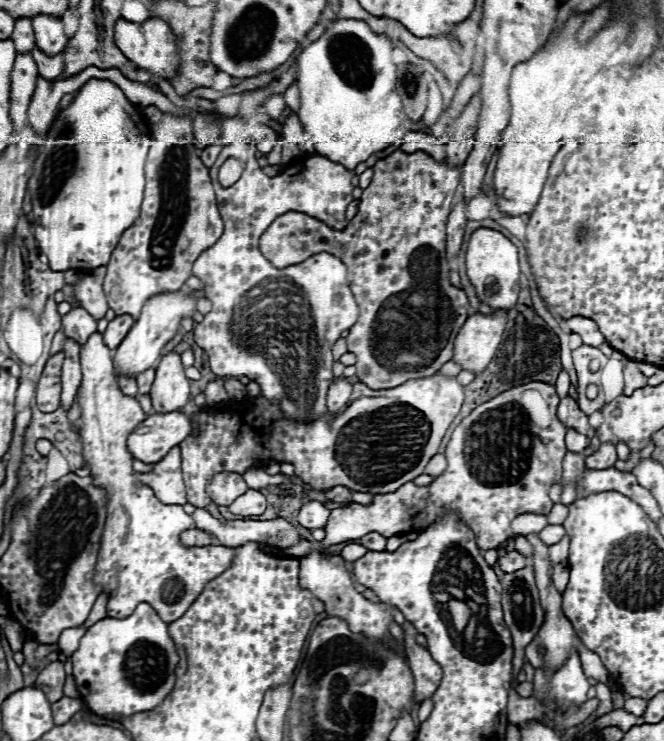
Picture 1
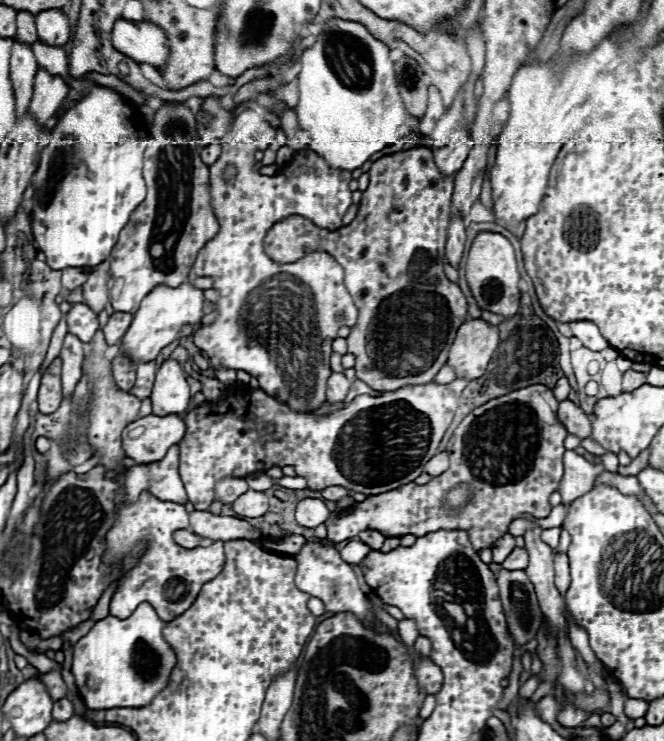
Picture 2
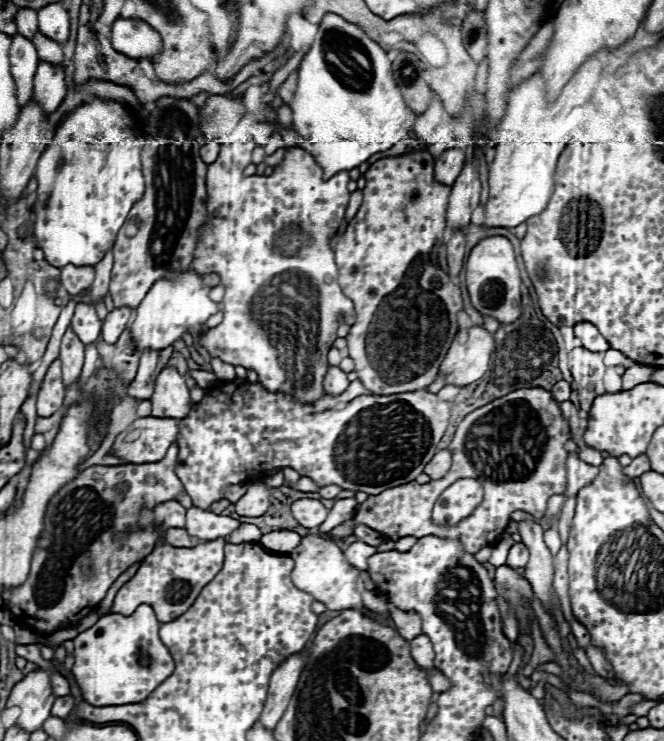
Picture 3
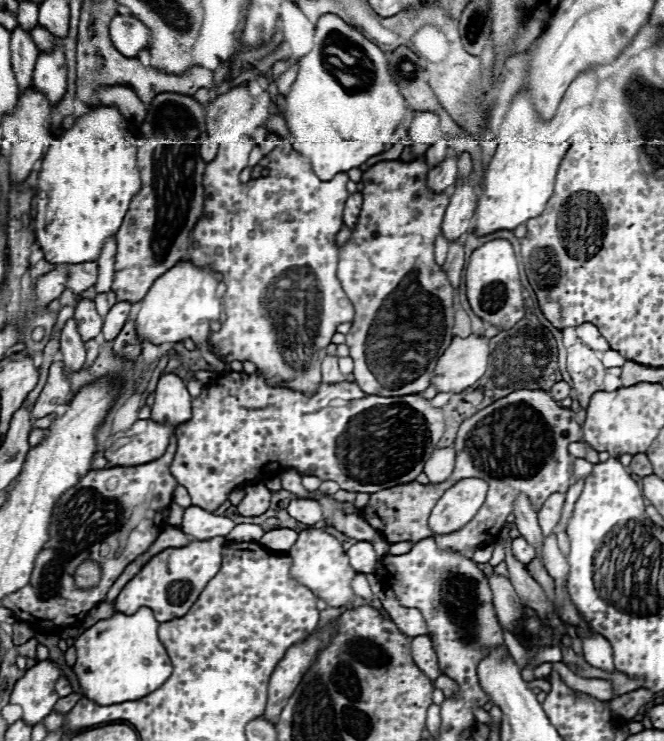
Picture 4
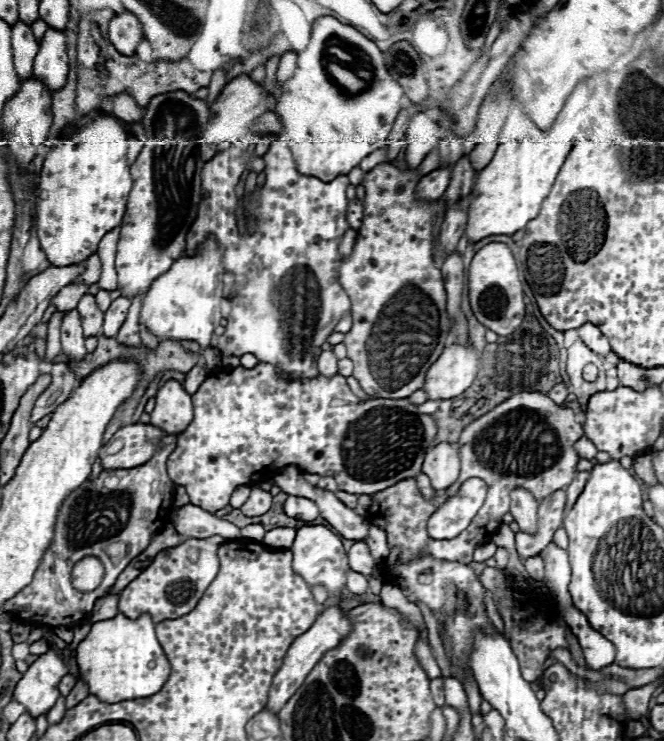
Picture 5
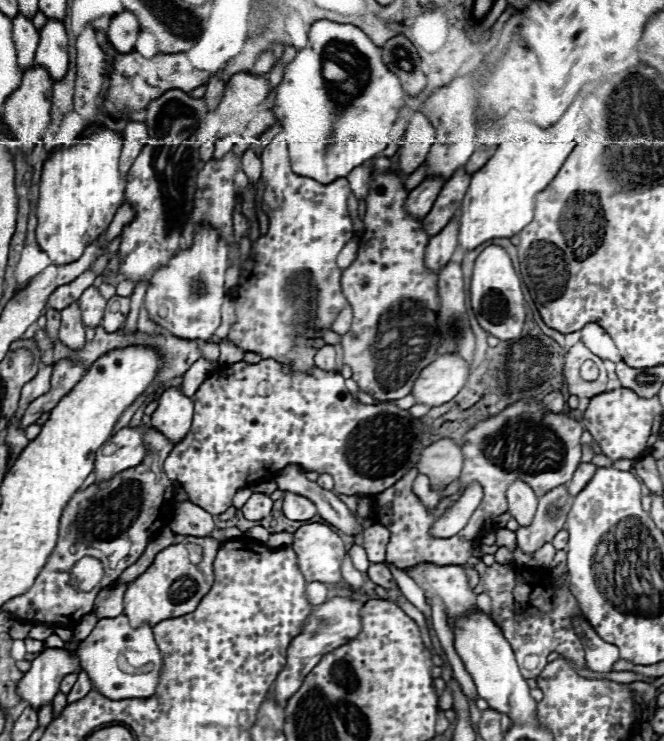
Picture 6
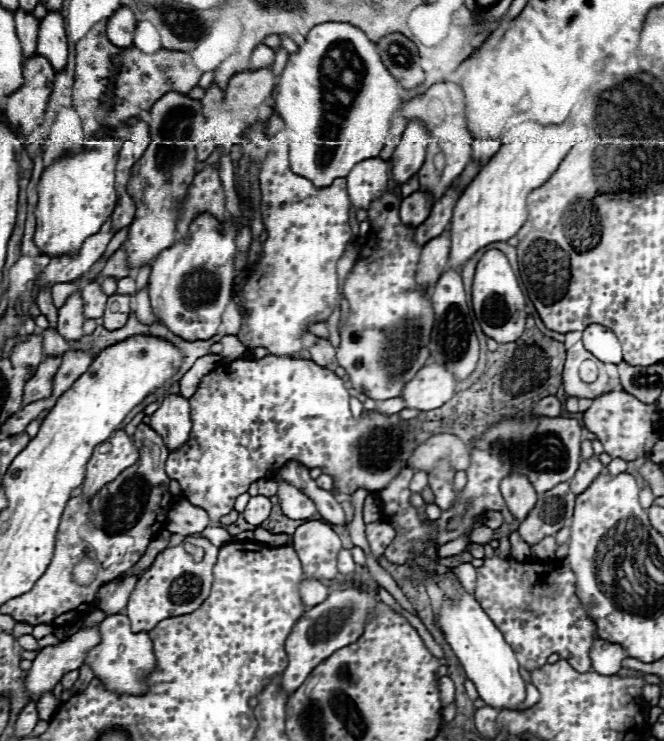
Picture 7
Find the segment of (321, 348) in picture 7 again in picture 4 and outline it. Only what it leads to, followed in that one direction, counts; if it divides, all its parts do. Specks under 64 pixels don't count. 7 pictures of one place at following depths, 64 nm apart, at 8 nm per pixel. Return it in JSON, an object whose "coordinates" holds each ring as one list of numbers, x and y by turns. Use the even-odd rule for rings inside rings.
{"coordinates":[[326,356,322,360,322,380,332,384,332,382,344,382,346,378,338,370,338,358,336,356]]}

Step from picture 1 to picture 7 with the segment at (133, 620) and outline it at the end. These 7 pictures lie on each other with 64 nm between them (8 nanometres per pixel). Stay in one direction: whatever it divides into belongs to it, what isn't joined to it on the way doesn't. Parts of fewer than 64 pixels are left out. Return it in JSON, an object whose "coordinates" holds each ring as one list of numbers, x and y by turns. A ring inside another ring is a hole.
{"coordinates":[[116,614,116,616,108,616,106,620,100,622,100,636,102,636,102,642,86,654,86,664,94,670,94,676,100,678,106,684,106,688,112,692,144,694,146,684,142,682,142,678,146,674,150,674,156,666,152,642,150,642,148,634,132,632,130,620,122,614]]}

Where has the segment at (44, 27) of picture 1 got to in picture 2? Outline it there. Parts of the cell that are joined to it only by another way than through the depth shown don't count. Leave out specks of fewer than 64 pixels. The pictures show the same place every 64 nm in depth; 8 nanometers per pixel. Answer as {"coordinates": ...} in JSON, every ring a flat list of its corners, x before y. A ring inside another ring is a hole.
{"coordinates":[[42,10,36,14,38,38,50,46,64,46,70,38,70,26,64,10]]}

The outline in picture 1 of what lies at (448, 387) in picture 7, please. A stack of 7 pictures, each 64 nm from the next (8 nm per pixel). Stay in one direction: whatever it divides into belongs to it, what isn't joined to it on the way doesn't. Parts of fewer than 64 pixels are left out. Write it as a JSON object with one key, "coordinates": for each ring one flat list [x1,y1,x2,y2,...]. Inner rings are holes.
{"coordinates":[[496,310,492,316,470,316,456,336,452,362,456,362,462,370,480,374,502,342,504,324,506,310]]}

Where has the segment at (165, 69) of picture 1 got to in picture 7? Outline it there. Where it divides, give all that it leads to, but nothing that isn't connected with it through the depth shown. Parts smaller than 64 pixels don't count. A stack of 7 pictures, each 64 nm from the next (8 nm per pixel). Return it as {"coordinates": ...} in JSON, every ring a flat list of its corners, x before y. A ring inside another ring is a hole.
{"coordinates":[[120,6,110,18,108,18,108,28,106,34,110,42,118,48,126,48,132,44,134,38,134,28,136,28,136,18,134,10,128,6]]}

